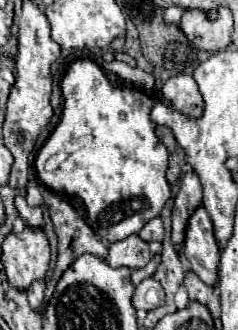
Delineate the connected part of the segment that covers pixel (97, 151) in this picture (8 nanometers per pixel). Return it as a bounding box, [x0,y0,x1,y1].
[34,59,170,243]

